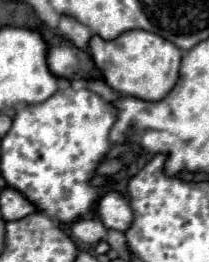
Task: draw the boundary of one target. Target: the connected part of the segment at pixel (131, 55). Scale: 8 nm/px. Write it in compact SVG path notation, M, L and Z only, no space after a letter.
M131 30L117 40L105 42L101 36L91 36L87 50L91 52L97 68L103 72L105 82L123 96L135 96L141 100L161 100L171 92L179 76L181 50L159 34L147 30Z

